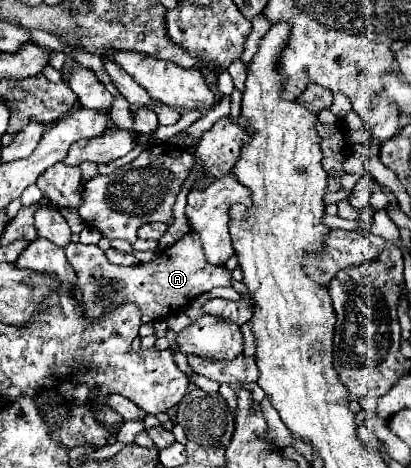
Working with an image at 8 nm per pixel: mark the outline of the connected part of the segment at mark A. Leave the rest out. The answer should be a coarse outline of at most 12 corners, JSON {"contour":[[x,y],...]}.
{"contour":[[188,232],[152,262],[110,264],[98,246],[68,244],[74,298],[100,318],[134,302],[142,322],[182,312],[230,286]]}

